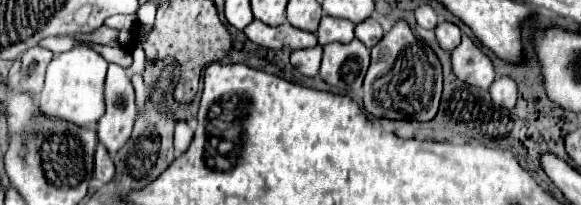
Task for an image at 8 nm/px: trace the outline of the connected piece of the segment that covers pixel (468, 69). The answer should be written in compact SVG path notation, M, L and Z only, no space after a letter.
M462 36L460 46L452 50L452 70L458 80L464 80L470 86L490 88L494 82L490 58L468 36Z

